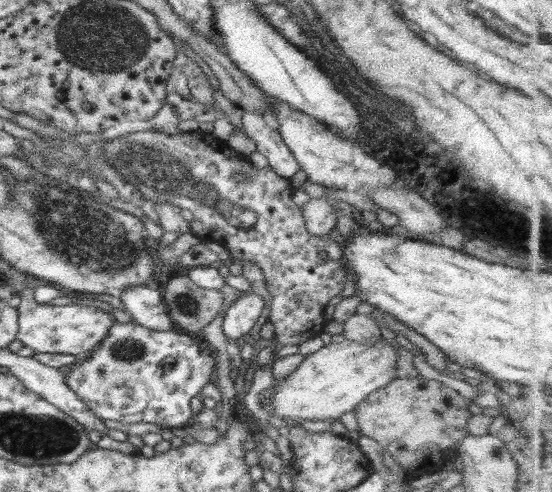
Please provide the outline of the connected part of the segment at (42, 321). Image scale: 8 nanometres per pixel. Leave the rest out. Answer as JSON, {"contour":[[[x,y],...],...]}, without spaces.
{"contour":[[[20,288],[21,304],[17,307],[19,331],[17,339],[24,347],[36,353],[62,353],[63,355],[84,355],[98,346],[108,333],[115,320],[104,310],[94,306],[78,304],[54,306],[40,304],[31,297],[34,288]]]}

